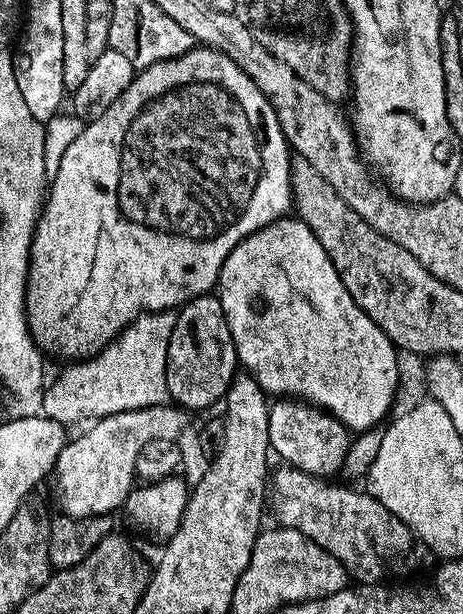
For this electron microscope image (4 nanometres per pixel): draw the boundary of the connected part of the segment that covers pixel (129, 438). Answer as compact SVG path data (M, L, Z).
M172 401L111 413L94 420L85 433L68 440L52 469L51 482L60 512L69 516L106 515L120 510L136 480L135 460L148 441L176 442L186 429L190 412Z

